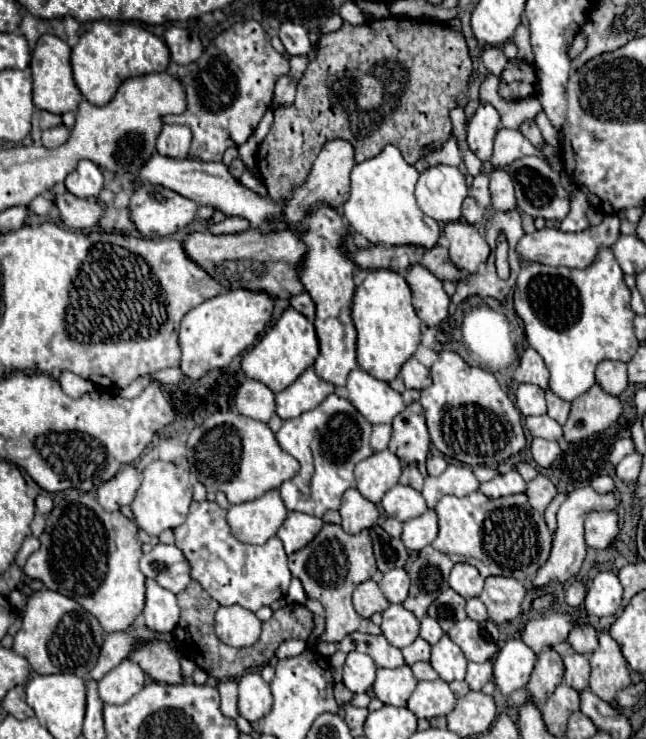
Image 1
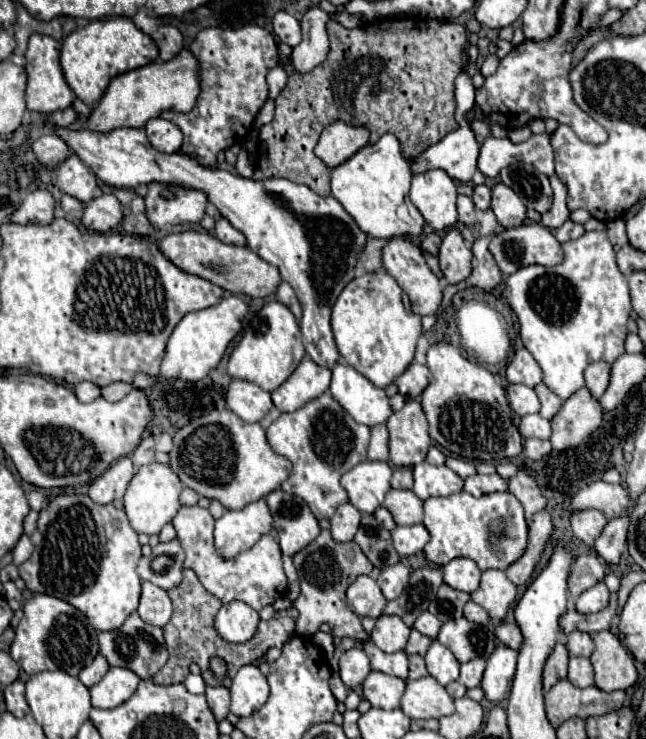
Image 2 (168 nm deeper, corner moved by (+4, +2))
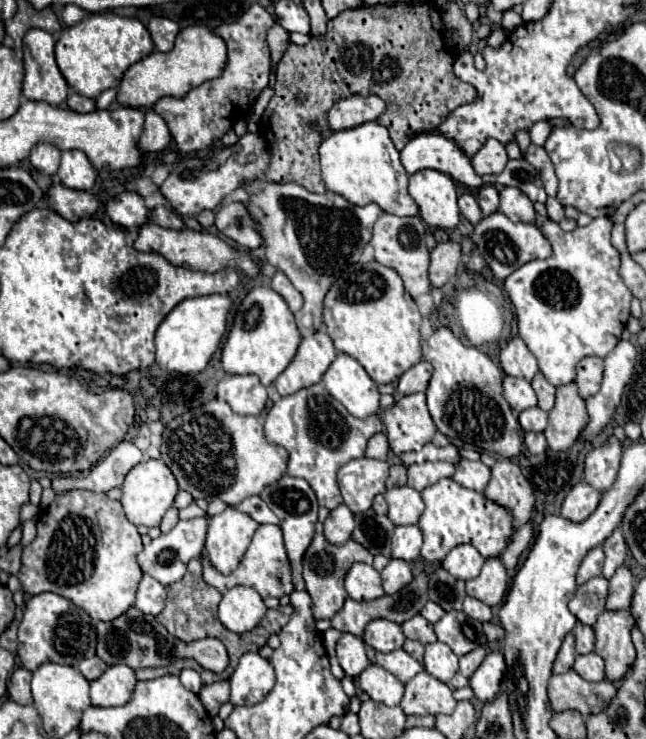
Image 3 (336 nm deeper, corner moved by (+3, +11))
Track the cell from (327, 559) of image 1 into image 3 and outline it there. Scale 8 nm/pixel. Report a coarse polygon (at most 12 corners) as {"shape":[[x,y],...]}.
{"shape":[[322,523],[304,553],[306,591],[316,619],[346,601],[352,563],[372,563],[356,541],[330,545]]}

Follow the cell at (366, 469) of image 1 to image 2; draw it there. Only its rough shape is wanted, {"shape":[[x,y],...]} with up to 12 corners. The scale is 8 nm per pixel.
{"shape":[[365,460],[343,474],[349,502],[373,514],[391,490],[391,466]]}

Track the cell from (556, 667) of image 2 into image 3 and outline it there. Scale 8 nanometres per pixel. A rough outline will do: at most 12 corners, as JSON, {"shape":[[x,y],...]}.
{"shape":[[568,633],[554,661],[554,673],[566,673],[576,659],[574,635]]}

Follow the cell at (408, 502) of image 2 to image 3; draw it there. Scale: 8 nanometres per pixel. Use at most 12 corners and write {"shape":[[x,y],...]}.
{"shape":[[408,485],[386,491],[388,519],[416,525],[424,511],[420,493]]}

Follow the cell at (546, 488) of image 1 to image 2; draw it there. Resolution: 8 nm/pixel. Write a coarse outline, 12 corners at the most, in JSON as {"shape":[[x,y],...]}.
{"shape":[[523,470],[509,480],[509,492],[527,518],[547,506],[537,482]]}

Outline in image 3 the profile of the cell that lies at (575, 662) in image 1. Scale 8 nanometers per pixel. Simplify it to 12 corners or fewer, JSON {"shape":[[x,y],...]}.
{"shape":[[596,653],[578,655],[574,671],[586,681],[606,679]]}

